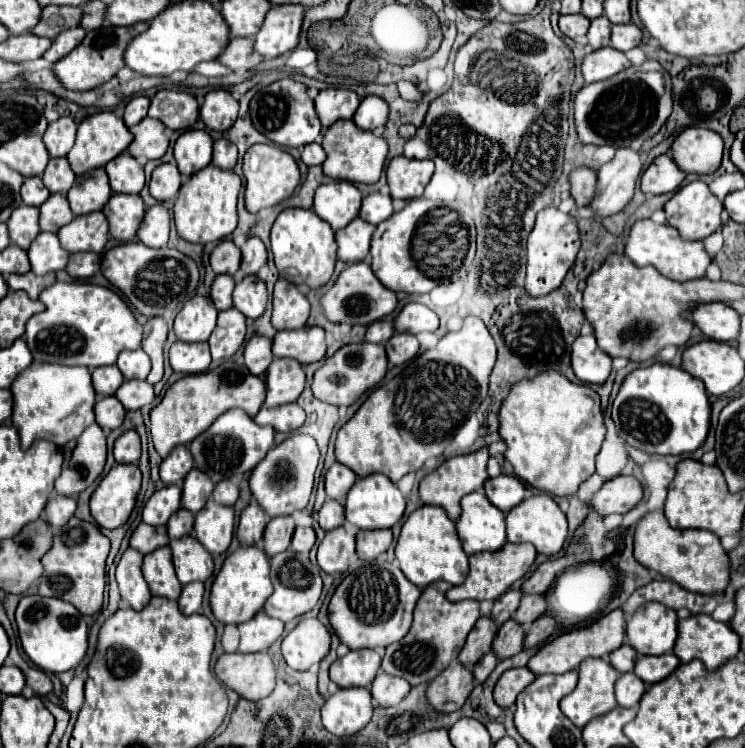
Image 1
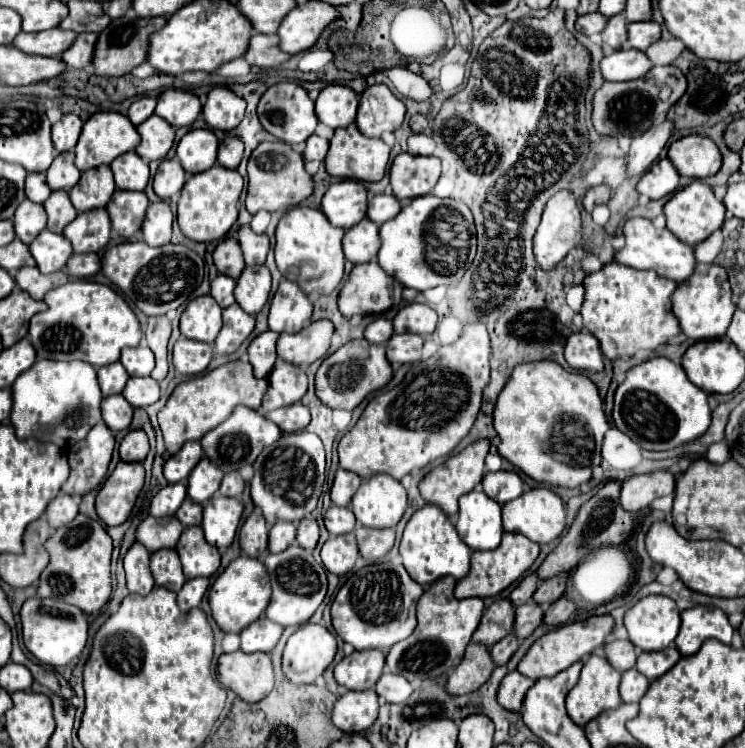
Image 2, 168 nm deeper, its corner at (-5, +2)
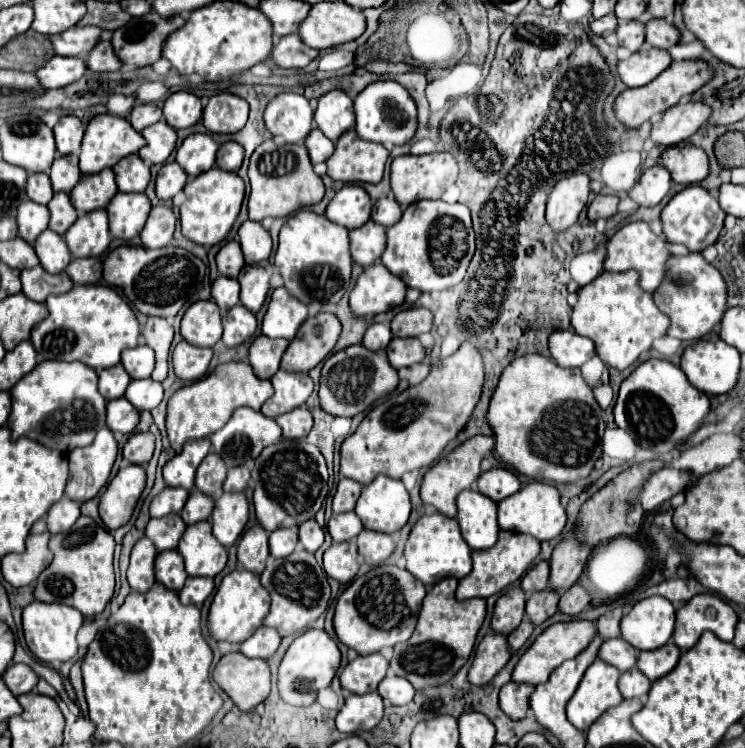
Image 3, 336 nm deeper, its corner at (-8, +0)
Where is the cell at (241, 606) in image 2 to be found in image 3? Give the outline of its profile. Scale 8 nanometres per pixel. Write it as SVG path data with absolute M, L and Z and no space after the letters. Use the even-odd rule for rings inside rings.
M236 569L222 579L222 583L212 599L210 613L208 613L210 635L216 641L224 639L230 643L242 643L244 639L248 639L248 635L252 635L262 625L264 617L268 615L268 609L270 609L270 595L262 587L260 577L252 571Z

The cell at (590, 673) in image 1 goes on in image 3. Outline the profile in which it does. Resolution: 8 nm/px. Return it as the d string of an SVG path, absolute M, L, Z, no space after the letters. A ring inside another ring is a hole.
M594 661L566 705L568 721L580 731L588 731L606 709L620 705L624 697L618 691L618 679L620 671L616 667L604 661Z

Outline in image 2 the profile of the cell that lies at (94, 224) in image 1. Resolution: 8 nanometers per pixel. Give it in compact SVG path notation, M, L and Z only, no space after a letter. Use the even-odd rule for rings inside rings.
M105 209L79 213L77 219L63 231L63 235L71 241L75 253L97 253L109 243L109 233L111 221Z

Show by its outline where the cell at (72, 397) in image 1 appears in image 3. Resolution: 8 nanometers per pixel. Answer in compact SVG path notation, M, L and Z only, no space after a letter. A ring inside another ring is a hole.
M42 361L10 393L12 413L8 425L12 439L28 437L44 447L70 453L76 447L90 445L94 435L106 425L106 401L98 391L98 373L92 367L84 367L84 363Z

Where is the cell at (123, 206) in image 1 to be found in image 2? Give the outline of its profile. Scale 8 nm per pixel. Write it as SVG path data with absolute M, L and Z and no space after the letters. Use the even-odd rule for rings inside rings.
M117 189L111 197L111 227L125 239L133 237L143 223L149 199L141 191Z

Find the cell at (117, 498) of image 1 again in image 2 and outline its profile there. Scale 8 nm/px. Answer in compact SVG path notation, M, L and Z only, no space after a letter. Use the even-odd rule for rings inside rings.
M117 463L115 471L103 483L95 501L97 515L107 527L115 527L127 521L137 501L137 495L143 489L143 481L143 463Z

